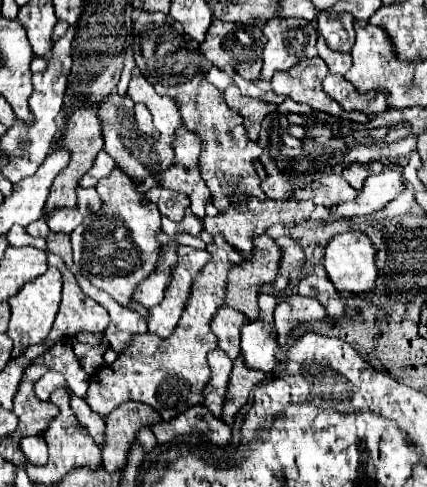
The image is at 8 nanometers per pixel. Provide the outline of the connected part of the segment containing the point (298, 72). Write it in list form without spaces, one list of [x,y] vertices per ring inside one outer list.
[[[314,57],[300,61],[294,69],[274,73],[270,83],[274,93],[278,95],[286,95],[298,103],[306,103],[314,111],[344,117],[344,109],[322,91],[322,75],[328,75],[328,67],[320,57]]]

